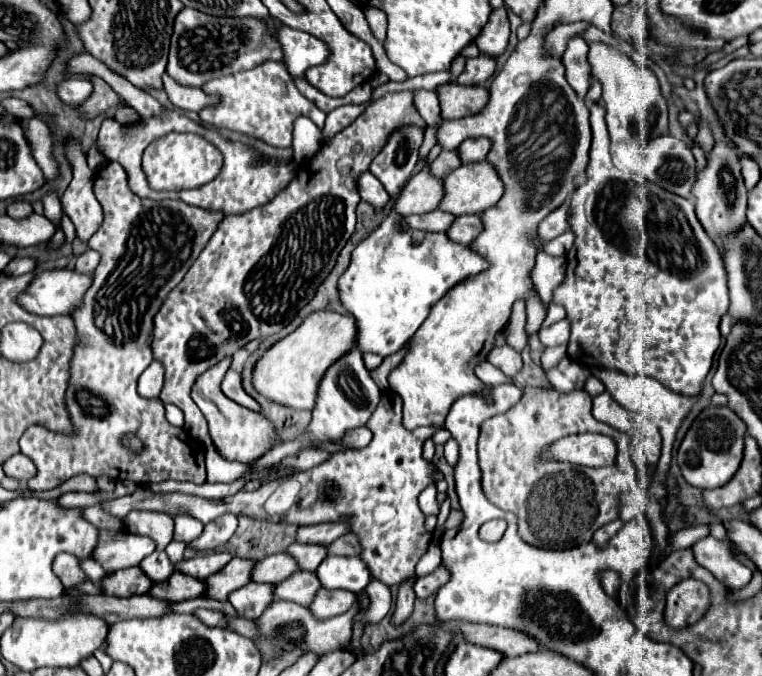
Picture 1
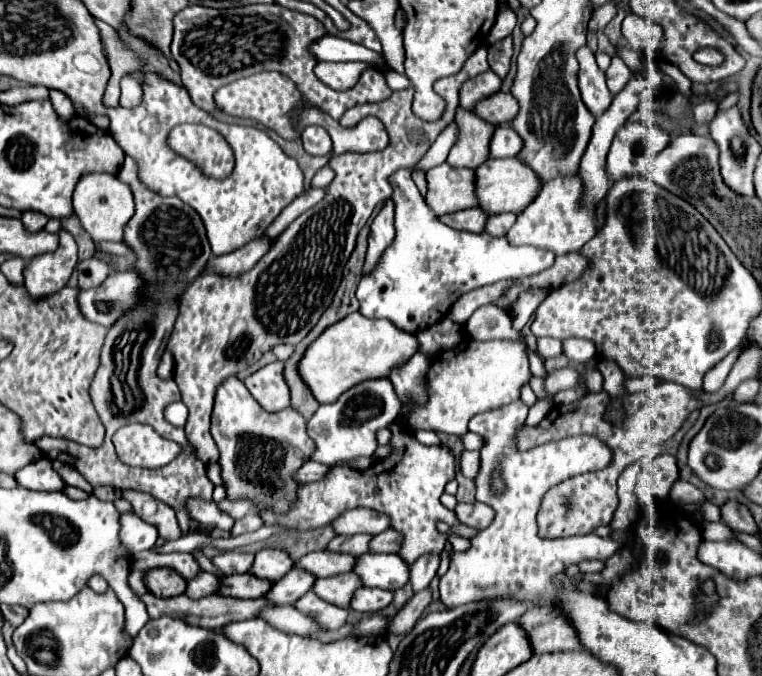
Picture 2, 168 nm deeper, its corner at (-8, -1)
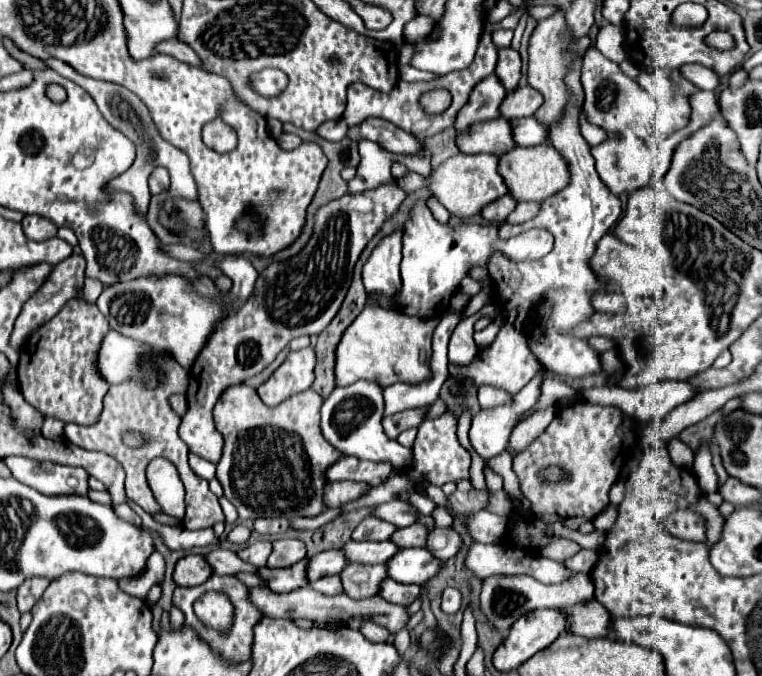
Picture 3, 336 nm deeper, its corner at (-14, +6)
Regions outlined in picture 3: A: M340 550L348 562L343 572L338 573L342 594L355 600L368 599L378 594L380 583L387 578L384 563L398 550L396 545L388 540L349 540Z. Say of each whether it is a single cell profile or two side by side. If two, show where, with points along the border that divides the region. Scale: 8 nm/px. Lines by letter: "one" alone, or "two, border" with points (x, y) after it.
A: two, border (348, 564), (350, 562), (383, 564)

